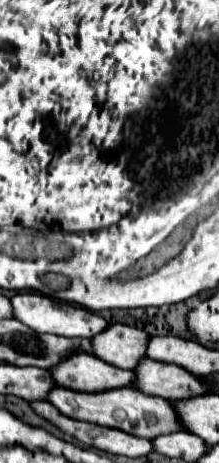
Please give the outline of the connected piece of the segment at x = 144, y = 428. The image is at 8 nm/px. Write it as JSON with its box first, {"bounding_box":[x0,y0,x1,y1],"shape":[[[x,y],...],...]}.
{"bounding_box":[46,387,184,439],"shape":[[[52,387],[52,391],[48,391],[46,399],[52,405],[56,405],[56,409],[62,415],[68,415],[78,421],[114,427],[114,429],[120,429],[134,437],[154,439],[158,435],[166,435],[166,433],[184,429],[178,423],[178,415],[172,407],[172,401],[144,395],[132,387],[120,387],[120,389],[110,389],[110,391],[100,391],[100,393],[80,393],[80,391],[72,391],[72,389],[64,389],[64,387]]]}

